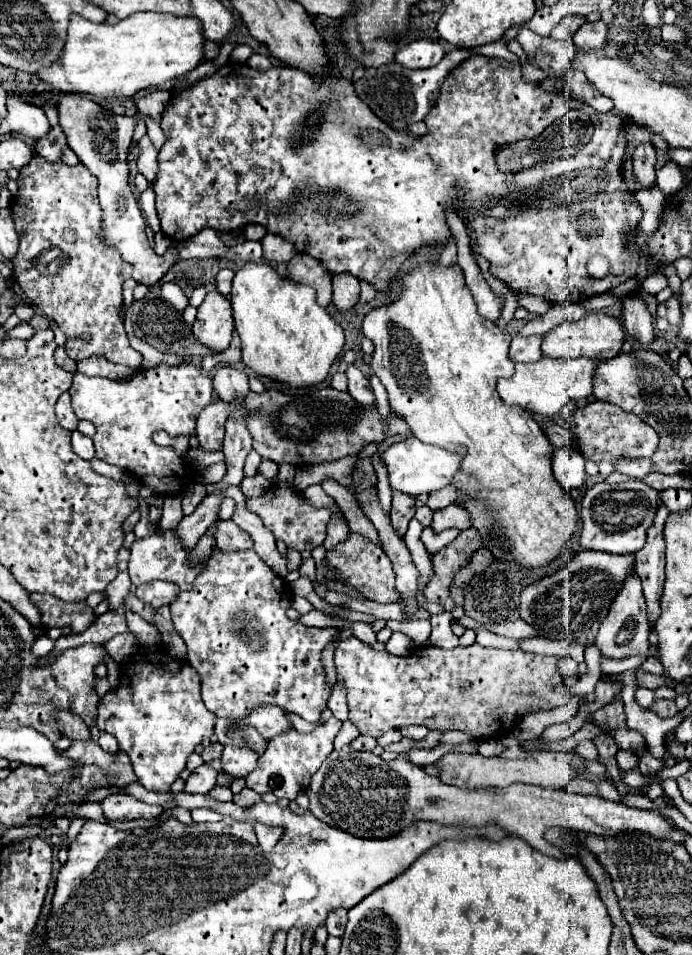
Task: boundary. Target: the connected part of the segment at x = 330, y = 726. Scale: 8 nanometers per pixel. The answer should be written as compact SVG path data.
M329 719L307 735L301 735L293 729L289 733L273 737L269 741L267 751L259 757L259 763L257 763L255 771L249 773L249 777L245 779L247 787L253 789L259 795L273 793L279 799L289 799L289 801L295 799L299 793L303 793L309 787L309 781L311 781L313 773L317 773L321 763L333 751L333 739L337 737L339 729L341 729L341 721L339 719Z

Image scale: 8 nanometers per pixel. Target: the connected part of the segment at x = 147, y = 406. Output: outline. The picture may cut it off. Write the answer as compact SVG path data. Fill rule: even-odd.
M189 361L181 365L157 365L123 381L75 373L69 393L77 419L87 419L95 425L93 443L97 459L127 469L137 475L143 485L161 495L177 493L185 487L187 471L183 459L177 457L171 447L155 445L151 435L159 429L167 431L171 437L195 435L197 417L213 395L211 379L195 365Z

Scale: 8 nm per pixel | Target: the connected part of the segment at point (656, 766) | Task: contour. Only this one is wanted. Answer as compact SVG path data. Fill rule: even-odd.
M645 747L645 751L639 755L639 765L637 769L641 769L641 773L659 773L665 767L665 763L657 757L651 755L651 751Z

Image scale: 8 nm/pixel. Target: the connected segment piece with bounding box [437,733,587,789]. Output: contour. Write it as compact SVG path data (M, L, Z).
M512 733L503 735L507 749L499 757L481 757L477 755L457 755L447 753L437 761L441 771L439 779L447 785L455 785L461 789L483 789L483 787L509 787L511 783L529 783L541 785L549 789L567 789L569 781L583 777L585 765L573 753L557 753L557 751L523 751L519 741Z

